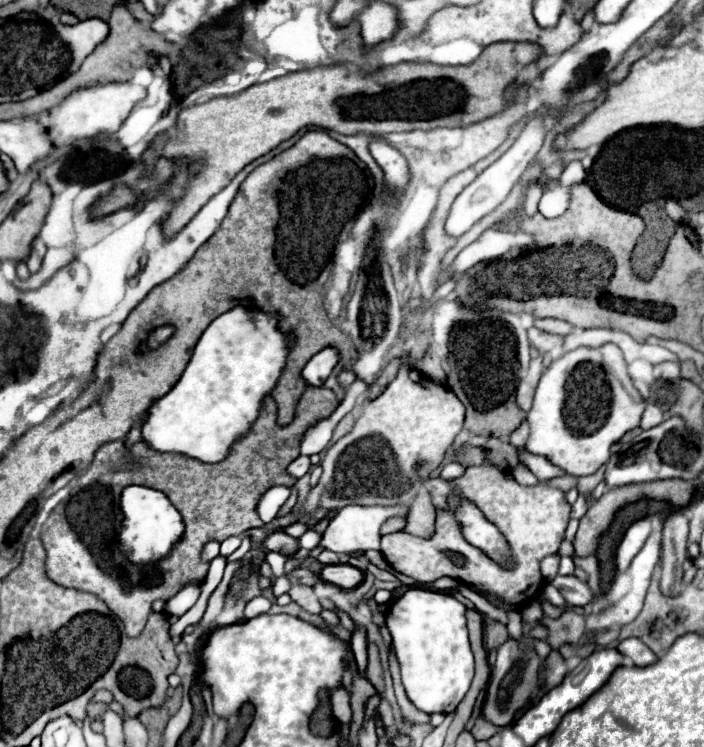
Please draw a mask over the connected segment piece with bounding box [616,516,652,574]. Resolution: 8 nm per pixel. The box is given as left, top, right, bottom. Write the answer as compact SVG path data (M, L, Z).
M646 516L646 518L632 522L630 528L624 532L622 542L616 548L616 572L618 574L622 574L632 562L632 558L640 552L650 530L652 530L652 522L650 522L650 516Z

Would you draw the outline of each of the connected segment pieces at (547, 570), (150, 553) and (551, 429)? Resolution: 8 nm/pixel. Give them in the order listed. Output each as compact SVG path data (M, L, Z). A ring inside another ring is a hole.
M552 554L552 556L546 556L542 562L540 562L540 572L546 580L552 580L558 572L558 560L560 556L558 554Z
M130 484L120 494L120 510L122 510L122 530L118 532L118 548L126 554L126 558L134 566L160 562L172 552L172 548L184 534L184 520L178 508L160 490Z
M604 344L600 348L576 348L558 360L554 360L542 374L532 408L528 412L528 422L530 422L530 436L526 442L526 450L532 454L546 456L552 464L562 468L564 472L572 476L588 476L594 474L602 464L608 462L610 458L610 446L618 442L628 430L634 430L642 418L646 402L634 400L620 380L616 380L612 370L604 368L604 354L620 354L618 346L614 344Z

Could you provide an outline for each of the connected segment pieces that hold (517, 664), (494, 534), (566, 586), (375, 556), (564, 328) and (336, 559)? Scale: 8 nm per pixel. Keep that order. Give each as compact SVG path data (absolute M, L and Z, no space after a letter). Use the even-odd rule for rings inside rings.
M508 638L508 642L504 642L498 648L496 664L492 668L492 678L490 678L490 684L488 684L486 704L484 704L484 710L482 710L484 718L488 718L496 726L512 724L516 714L528 704L530 694L538 686L540 662L542 662L542 658L538 656L538 652L528 650L522 642L518 642L514 638Z
M458 500L458 502L460 502L460 508L454 514L456 514L458 522L462 524L462 532L464 532L466 540L470 544L474 544L476 548L484 550L492 560L506 566L510 548L508 548L504 536L500 534L500 530L494 524L490 524L474 504L470 504L466 500Z
M558 576L558 582L552 582L552 586L562 590L562 596L568 606L586 606L596 600L588 582L582 582L576 576Z
M368 550L365 553L366 558L375 566L382 570L392 571L388 562L384 558L383 554L377 550Z
M540 318L534 322L536 328L544 330L544 332L552 332L552 334L570 334L572 332L572 326L566 322L566 320L558 320L558 318Z
M322 550L322 552L318 554L318 560L320 560L322 564L340 564L340 562L348 562L348 560L350 560L350 556L338 556L336 552Z

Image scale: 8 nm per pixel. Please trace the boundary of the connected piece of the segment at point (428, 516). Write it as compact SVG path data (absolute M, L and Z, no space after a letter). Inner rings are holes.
M420 490L418 496L412 500L412 504L408 506L408 514L406 518L406 526L404 530L408 534L414 536L422 536L422 538L430 538L434 534L434 518L436 518L436 508L430 502L430 492L428 490Z

